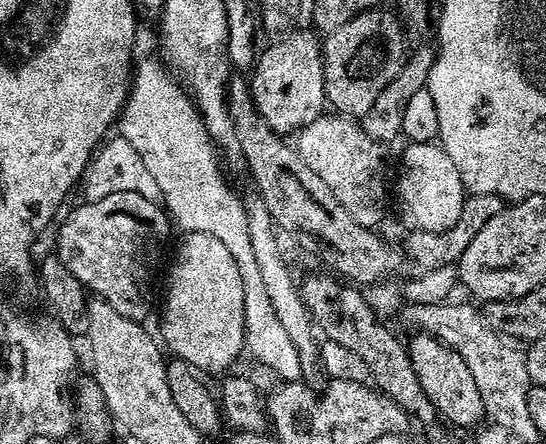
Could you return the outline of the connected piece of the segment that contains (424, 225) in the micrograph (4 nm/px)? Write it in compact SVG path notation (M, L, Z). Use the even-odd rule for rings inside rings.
M407 144L396 181L400 221L411 232L439 233L456 223L463 210L466 192L456 163L439 144Z

